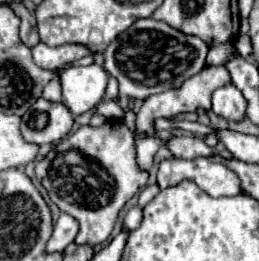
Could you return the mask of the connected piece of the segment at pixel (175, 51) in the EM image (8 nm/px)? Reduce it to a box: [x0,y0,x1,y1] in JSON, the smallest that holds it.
[104,18,208,100]

